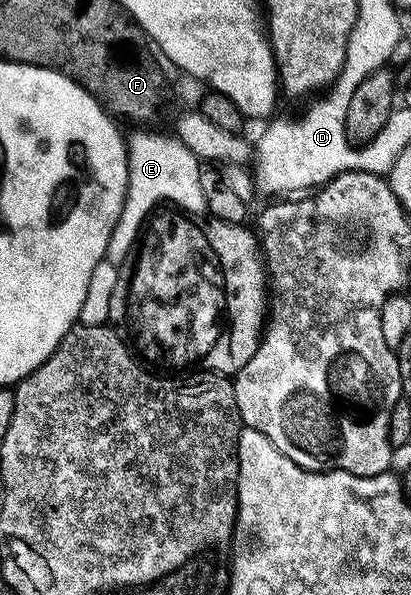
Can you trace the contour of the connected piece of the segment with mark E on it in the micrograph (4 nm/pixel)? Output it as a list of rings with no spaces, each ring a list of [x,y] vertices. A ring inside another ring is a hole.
[[[147,130],[135,131],[139,132],[126,137],[129,182],[127,183],[125,206],[121,210],[121,218],[117,218],[117,226],[113,226],[111,231],[105,257],[109,262],[120,266],[126,265],[127,255],[129,255],[128,260],[132,255],[145,221],[159,206],[155,204],[168,200],[171,203],[168,205],[178,206],[187,214],[203,214],[207,210],[205,194],[201,194],[199,157],[194,156],[174,135],[166,136],[163,132],[143,132]],[[175,204],[180,204],[180,206]]]

